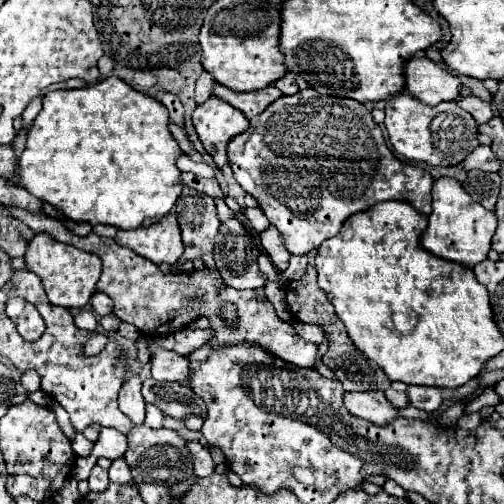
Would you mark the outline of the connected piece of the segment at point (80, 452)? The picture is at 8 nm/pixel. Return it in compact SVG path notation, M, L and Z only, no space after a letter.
M76 432L76 438L72 442L72 450L76 456L88 456L92 450L92 442L88 438L84 438L80 432Z

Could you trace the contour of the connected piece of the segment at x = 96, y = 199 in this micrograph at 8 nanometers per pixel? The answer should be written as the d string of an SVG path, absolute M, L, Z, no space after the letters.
M110 76L102 82L96 82L96 84L90 84L90 86L84 86L84 88L76 88L76 90L56 90L56 92L48 92L44 96L44 102L42 102L42 110L40 114L36 116L32 128L28 130L28 140L26 140L26 150L22 152L20 156L20 162L18 162L18 184L22 188L26 188L30 194L46 200L48 204L60 208L70 220L76 220L76 222L88 222L88 224L110 224L110 226L116 226L116 228L138 228L144 218L162 218L166 216L172 206L176 204L176 200L180 198L182 194L182 172L178 170L176 166L176 160L182 156L182 148L178 146L176 138L172 136L172 132L168 130L168 110L162 102L154 100L152 96L148 94L142 94L138 90L134 90L130 84L126 84L122 78L118 76Z

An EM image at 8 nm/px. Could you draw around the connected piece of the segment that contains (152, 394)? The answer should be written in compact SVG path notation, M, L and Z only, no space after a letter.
M154 378L144 380L142 396L146 402L156 404L166 416L184 422L190 430L200 430L206 404L184 384L180 382L156 382Z

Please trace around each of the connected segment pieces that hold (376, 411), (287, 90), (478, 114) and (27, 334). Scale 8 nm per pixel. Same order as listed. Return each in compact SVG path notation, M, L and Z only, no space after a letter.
M346 392L344 404L350 414L380 426L390 424L400 416L398 408L384 396L384 392Z
M290 72L286 76L282 76L280 80L276 80L274 84L276 84L276 88L282 90L282 94L296 94L298 92L298 84L294 80L294 74L290 74Z
M472 94L460 96L460 100L456 100L456 104L460 104L460 108L464 108L466 112L470 112L478 124L488 122L494 116L490 102L484 102L484 100L480 100L480 98L472 96Z
M10 298L6 304L6 314L12 318L24 340L36 340L44 332L42 316L34 308L34 304L22 298Z

